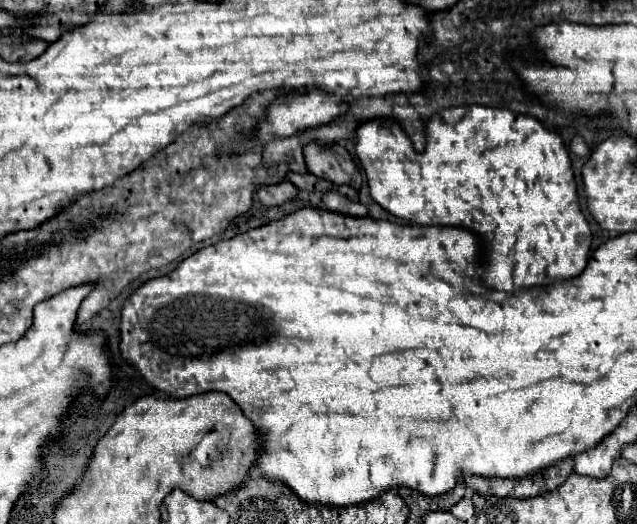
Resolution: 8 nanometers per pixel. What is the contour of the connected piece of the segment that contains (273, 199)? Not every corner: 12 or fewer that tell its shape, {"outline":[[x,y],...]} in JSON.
{"outline":[[279,181],[257,189],[263,205],[281,205],[297,195],[297,187]]}

